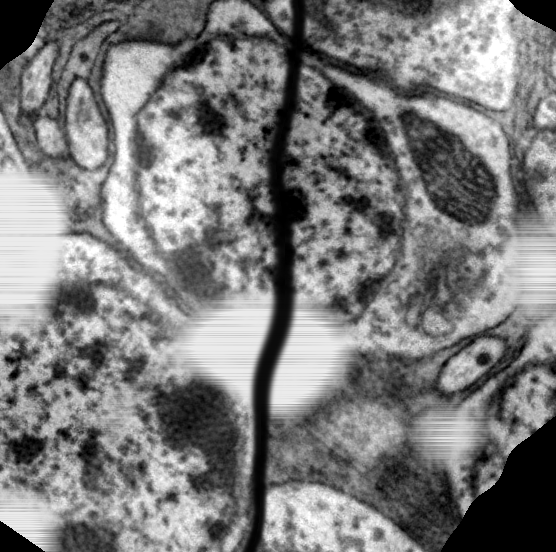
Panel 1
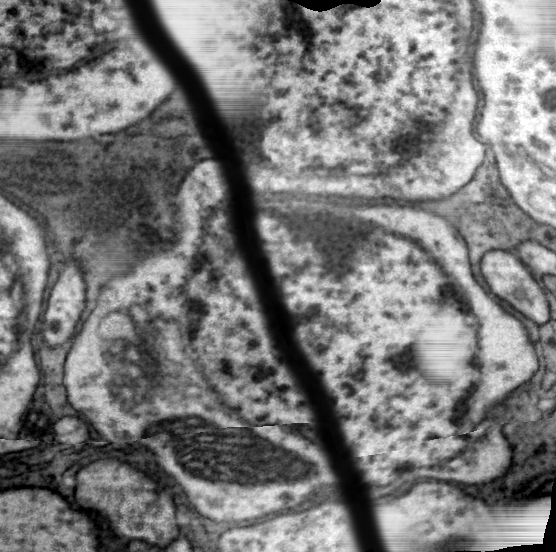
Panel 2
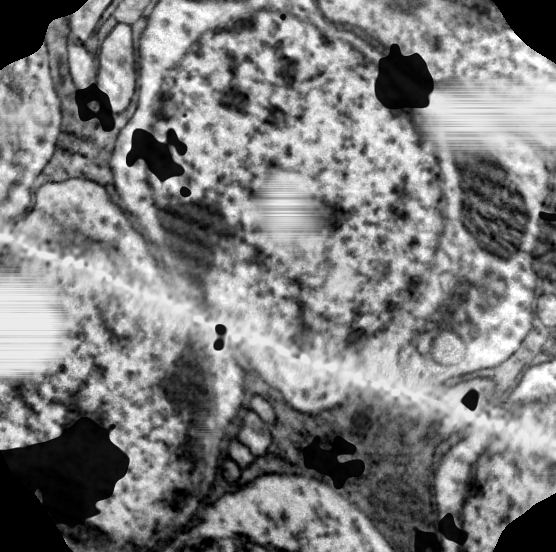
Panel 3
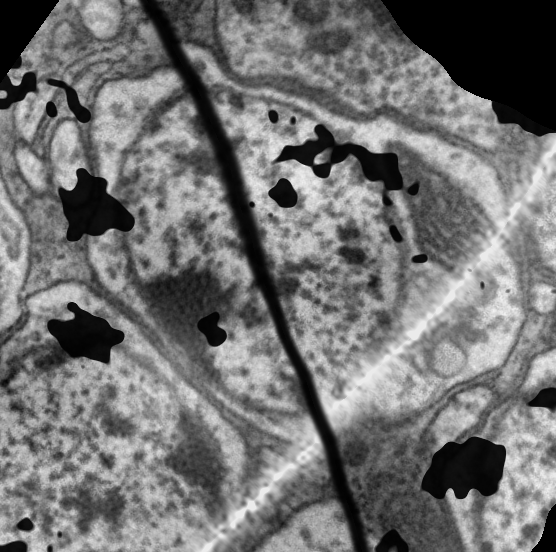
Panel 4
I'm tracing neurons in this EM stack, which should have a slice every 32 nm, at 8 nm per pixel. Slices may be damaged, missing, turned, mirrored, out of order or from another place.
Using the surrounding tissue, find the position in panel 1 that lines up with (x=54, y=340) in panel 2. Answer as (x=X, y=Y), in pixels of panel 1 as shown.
(x=493, y=348)

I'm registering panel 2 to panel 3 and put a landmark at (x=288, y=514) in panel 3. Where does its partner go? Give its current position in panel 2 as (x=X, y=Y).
(x=131, y=81)

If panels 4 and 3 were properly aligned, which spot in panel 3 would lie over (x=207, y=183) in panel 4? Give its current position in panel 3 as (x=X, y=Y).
(x=228, y=119)

